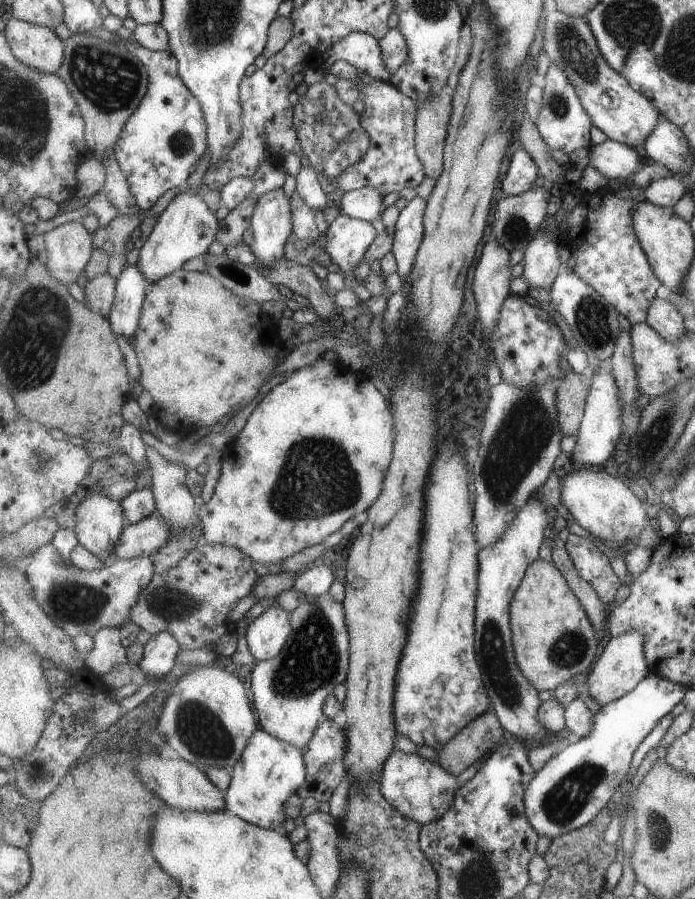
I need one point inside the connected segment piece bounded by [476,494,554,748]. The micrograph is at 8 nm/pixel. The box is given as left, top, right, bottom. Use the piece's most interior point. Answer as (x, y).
(503, 566)

